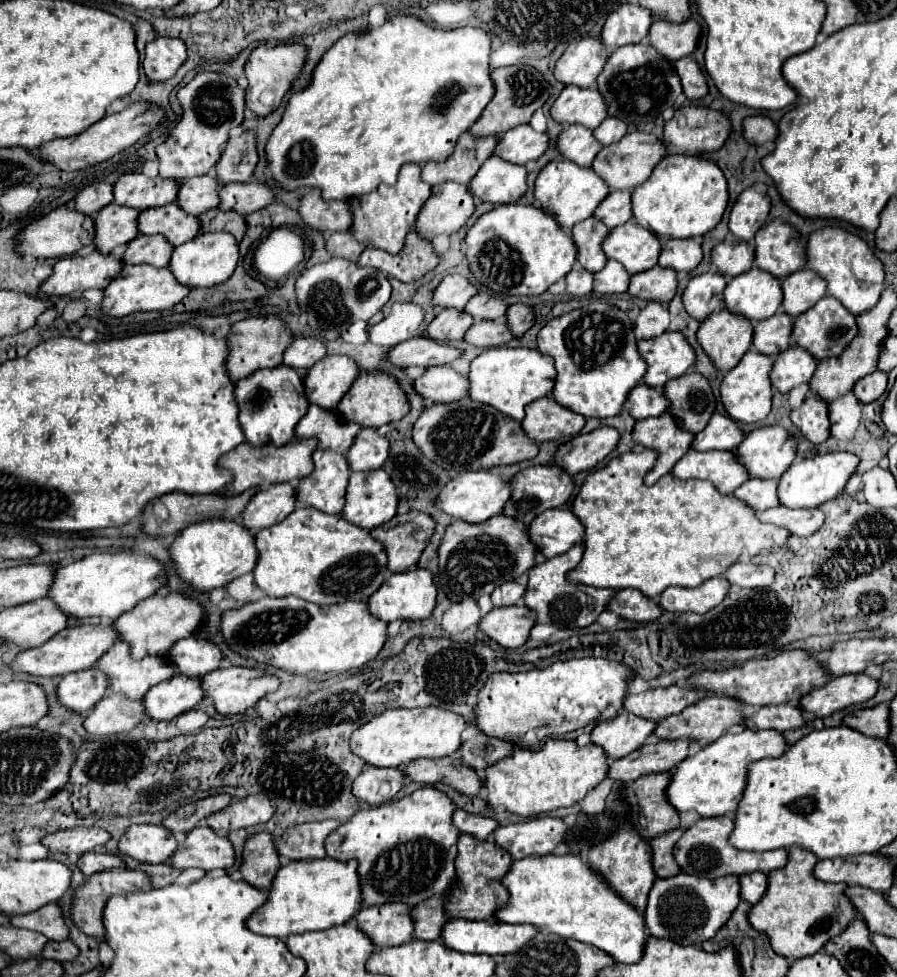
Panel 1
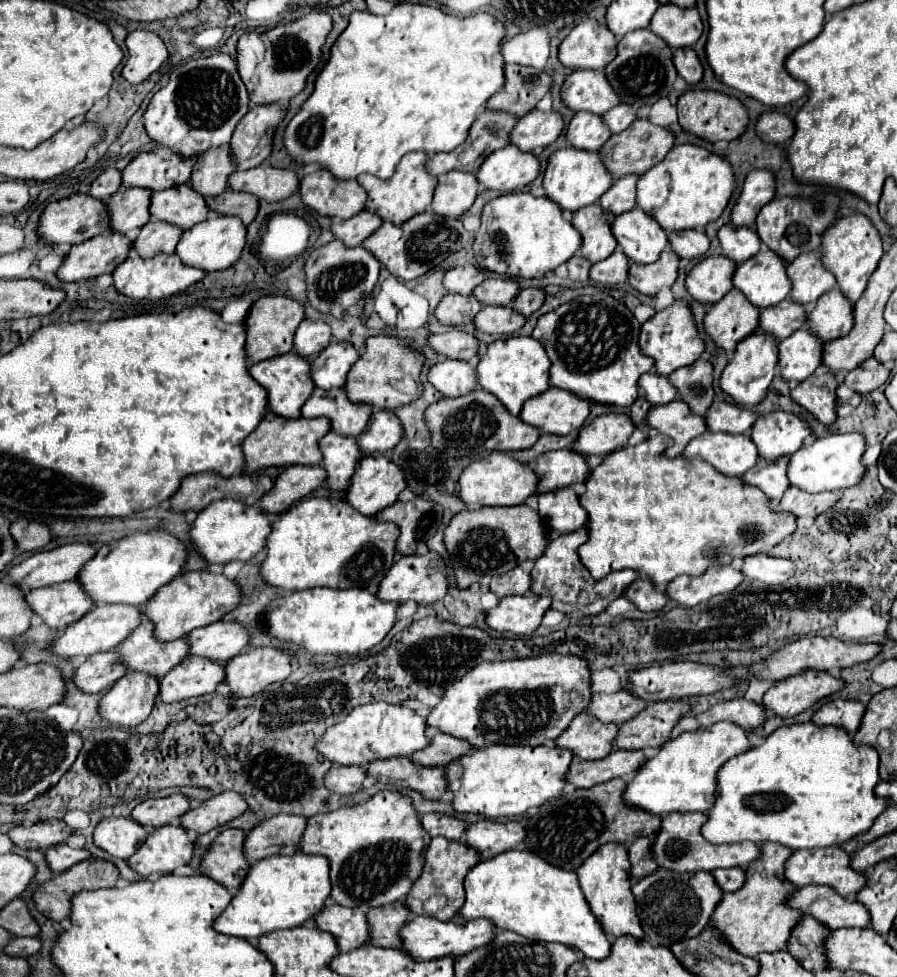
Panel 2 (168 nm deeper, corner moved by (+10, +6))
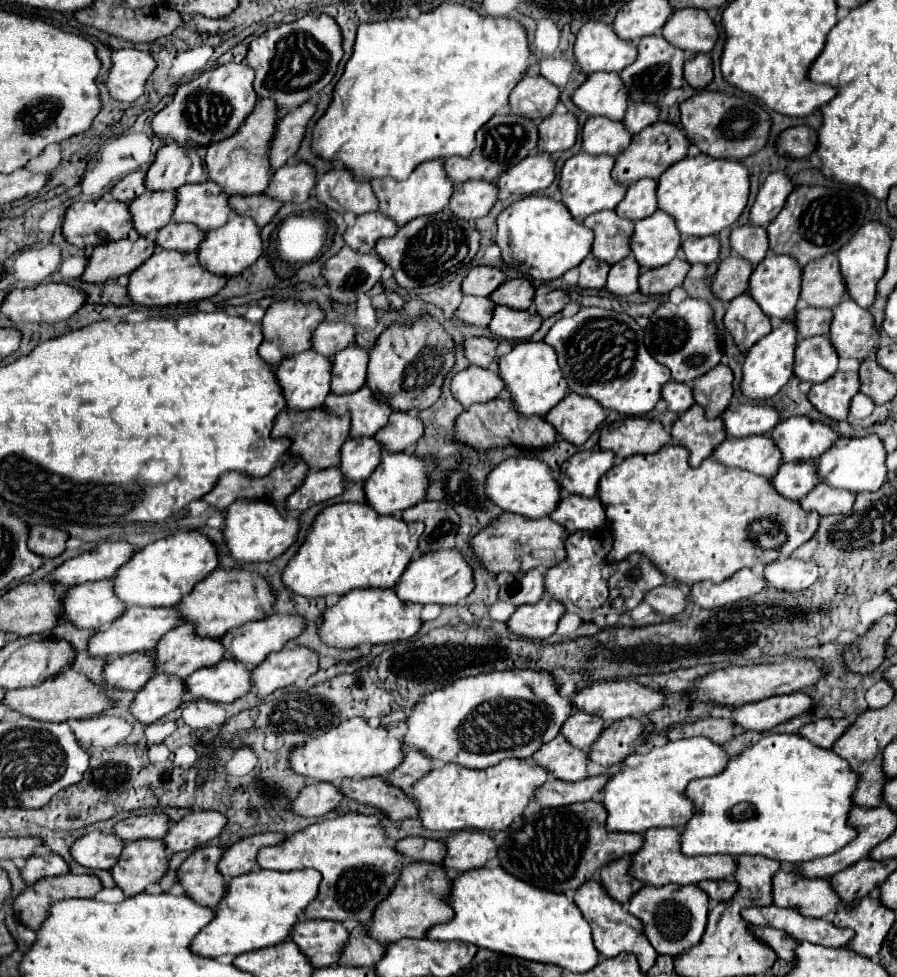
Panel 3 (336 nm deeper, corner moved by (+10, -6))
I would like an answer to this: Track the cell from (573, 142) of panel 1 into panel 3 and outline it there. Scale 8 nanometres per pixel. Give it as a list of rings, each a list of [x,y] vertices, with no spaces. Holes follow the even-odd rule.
[[[589,118],[583,126],[583,134],[581,134],[583,142],[583,150],[599,156],[599,154],[607,154],[607,156],[617,156],[619,152],[623,152],[631,138],[629,132],[625,132],[625,128],[621,128],[621,122],[613,122],[609,118]]]

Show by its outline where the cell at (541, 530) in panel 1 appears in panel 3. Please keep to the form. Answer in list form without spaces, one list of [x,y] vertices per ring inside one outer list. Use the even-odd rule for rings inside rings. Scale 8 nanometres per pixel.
[[[567,494],[559,500],[557,508],[549,514],[549,518],[573,534],[599,528],[605,520],[605,510],[597,498]]]

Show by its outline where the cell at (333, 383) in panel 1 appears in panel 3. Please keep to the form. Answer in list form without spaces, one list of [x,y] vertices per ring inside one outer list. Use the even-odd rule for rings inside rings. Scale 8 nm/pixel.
[[[347,346],[337,352],[331,368],[331,392],[333,394],[353,394],[365,384],[367,352],[359,346]]]

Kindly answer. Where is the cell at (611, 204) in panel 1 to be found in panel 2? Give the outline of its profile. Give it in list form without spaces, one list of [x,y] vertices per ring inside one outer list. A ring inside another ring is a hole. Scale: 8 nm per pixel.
[[[637,174],[619,178],[619,180],[613,184],[613,188],[607,190],[607,192],[601,196],[599,204],[601,204],[605,210],[609,210],[613,216],[619,216],[619,214],[623,214],[623,212],[627,212],[627,210],[633,210],[635,204],[637,204],[637,200],[635,200],[635,198],[637,198],[637,180],[639,180]]]

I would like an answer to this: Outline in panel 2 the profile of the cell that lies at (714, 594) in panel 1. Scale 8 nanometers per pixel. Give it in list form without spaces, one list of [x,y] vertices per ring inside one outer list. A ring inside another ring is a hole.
[[[717,566],[709,568],[703,576],[679,576],[667,586],[667,596],[681,606],[697,606],[699,602],[705,602],[717,594],[731,592],[741,584],[743,572],[731,568],[731,566]]]

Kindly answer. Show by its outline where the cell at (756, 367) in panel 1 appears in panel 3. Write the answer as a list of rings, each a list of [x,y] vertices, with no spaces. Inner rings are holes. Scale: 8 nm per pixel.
[[[789,318],[783,320],[783,324],[775,330],[771,330],[767,336],[763,336],[759,342],[755,342],[743,362],[743,378],[741,378],[741,394],[749,398],[751,402],[765,402],[773,398],[785,382],[793,376],[793,352],[797,346],[797,336],[793,332],[793,324],[789,324]]]

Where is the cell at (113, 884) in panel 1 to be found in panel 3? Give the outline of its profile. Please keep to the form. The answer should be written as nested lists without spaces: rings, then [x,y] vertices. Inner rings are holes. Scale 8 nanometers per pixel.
[[[63,874],[27,886],[25,892],[15,898],[13,908],[19,912],[21,922],[37,932],[49,916],[51,904],[65,898],[95,898],[99,890],[103,890],[103,884],[93,874]]]

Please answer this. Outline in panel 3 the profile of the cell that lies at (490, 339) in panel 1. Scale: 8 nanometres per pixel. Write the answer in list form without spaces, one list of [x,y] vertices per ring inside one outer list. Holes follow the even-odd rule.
[[[497,306],[489,322],[489,330],[493,336],[503,340],[529,340],[541,322],[543,320],[533,310],[511,310]]]

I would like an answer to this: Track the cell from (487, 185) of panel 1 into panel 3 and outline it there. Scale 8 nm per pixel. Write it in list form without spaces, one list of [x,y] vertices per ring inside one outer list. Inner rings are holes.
[[[533,154],[509,168],[497,180],[499,190],[515,196],[529,196],[545,190],[555,180],[555,164],[549,154]]]

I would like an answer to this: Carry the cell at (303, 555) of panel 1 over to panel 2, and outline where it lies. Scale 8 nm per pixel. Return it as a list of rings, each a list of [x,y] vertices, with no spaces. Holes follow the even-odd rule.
[[[311,496],[289,508],[273,524],[273,532],[267,538],[267,558],[261,564],[261,576],[265,582],[279,586],[285,592],[317,586],[357,586],[375,592],[393,566],[397,536],[397,524],[363,516],[343,500],[333,504],[329,498]]]

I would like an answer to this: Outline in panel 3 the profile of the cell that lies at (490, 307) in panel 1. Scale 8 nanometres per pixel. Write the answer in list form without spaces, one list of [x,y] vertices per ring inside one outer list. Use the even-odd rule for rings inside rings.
[[[513,278],[513,280],[505,280],[501,288],[497,288],[489,296],[489,300],[497,306],[507,306],[513,310],[527,310],[531,308],[533,294],[535,290],[527,278]]]

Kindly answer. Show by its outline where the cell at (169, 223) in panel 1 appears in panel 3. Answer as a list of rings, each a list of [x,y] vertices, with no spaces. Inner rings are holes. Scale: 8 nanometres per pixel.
[[[211,182],[181,186],[177,188],[173,222],[189,222],[203,232],[219,228],[229,220],[231,208],[227,206],[227,198],[229,196]]]

